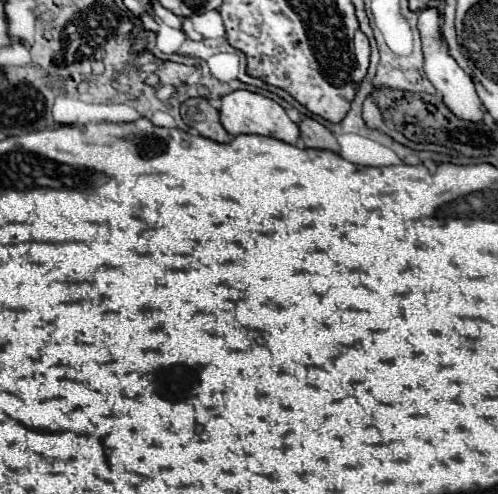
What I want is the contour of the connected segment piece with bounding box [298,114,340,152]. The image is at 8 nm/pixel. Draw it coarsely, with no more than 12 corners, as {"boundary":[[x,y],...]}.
{"boundary":[[300,114],[304,146],[340,150],[336,136],[314,118]]}

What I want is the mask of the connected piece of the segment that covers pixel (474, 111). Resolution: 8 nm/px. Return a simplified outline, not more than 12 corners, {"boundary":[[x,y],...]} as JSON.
{"boundary":[[418,12],[424,72],[462,120],[480,122],[472,78],[446,50],[440,12]]}

